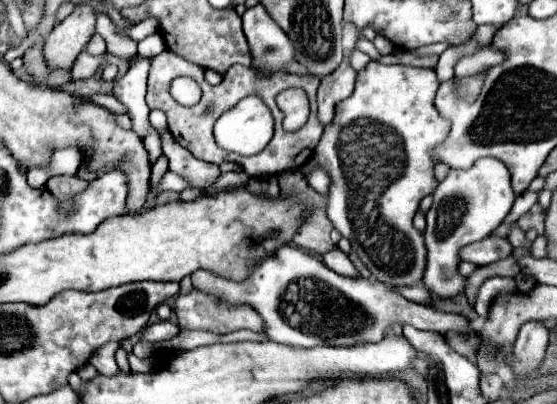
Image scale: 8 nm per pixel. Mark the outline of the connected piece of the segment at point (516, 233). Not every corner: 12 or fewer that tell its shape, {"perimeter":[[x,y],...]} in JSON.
{"perimeter":[[514,224],[508,242],[514,248],[532,250],[532,242]]}

